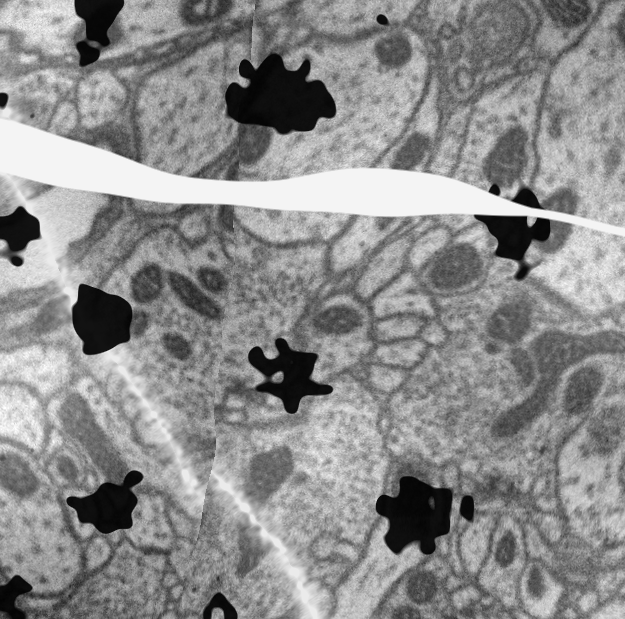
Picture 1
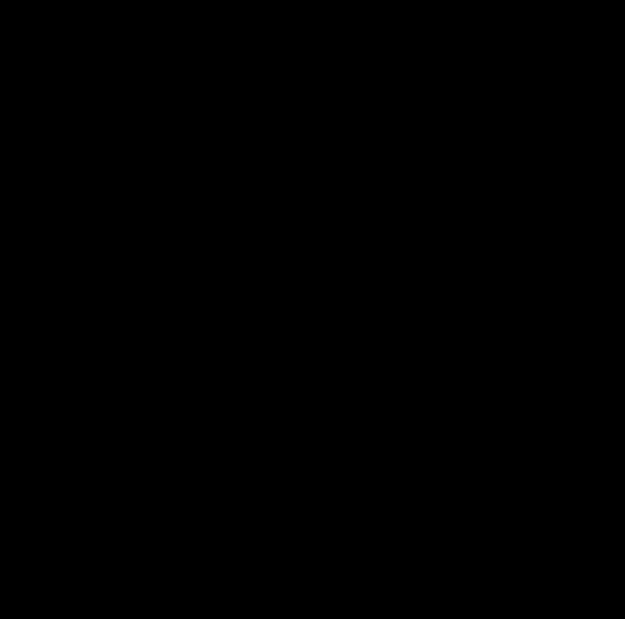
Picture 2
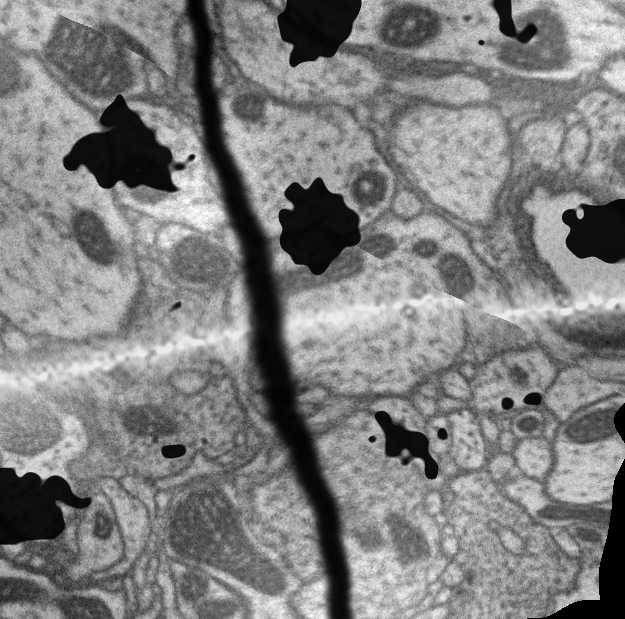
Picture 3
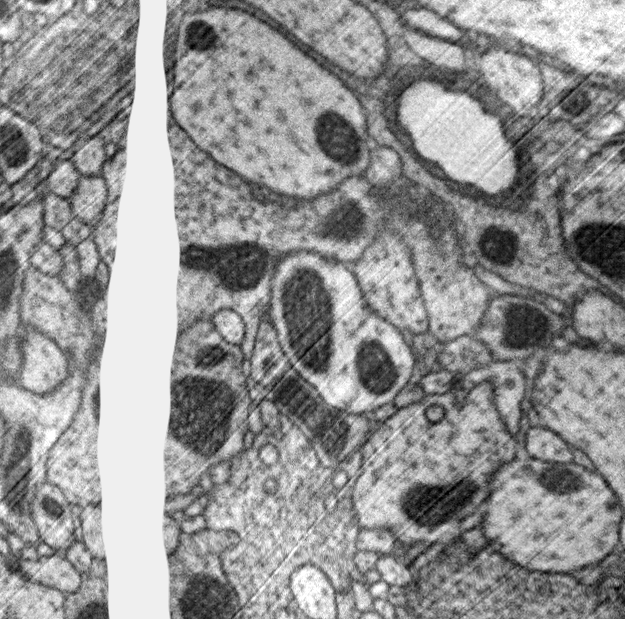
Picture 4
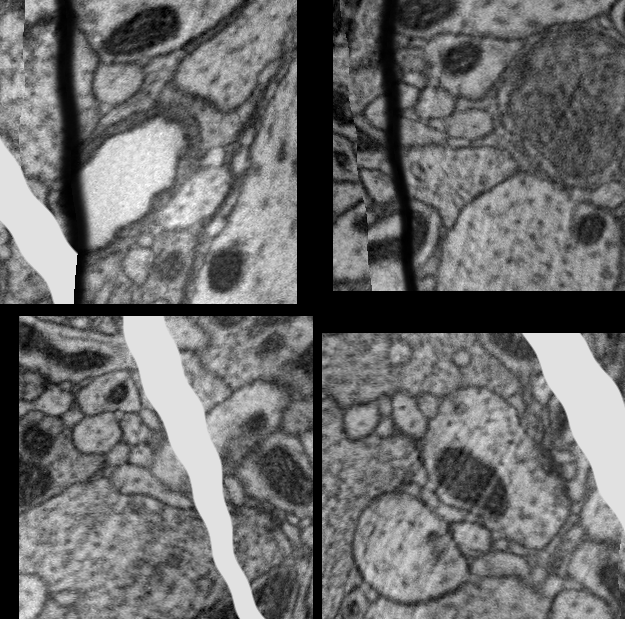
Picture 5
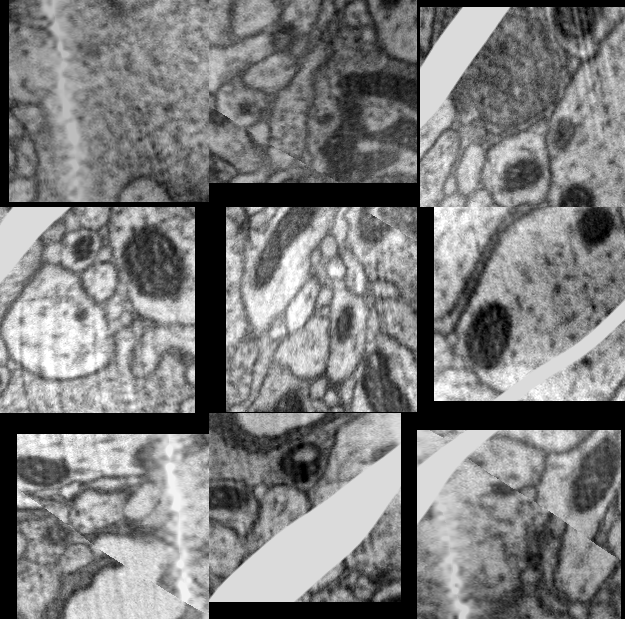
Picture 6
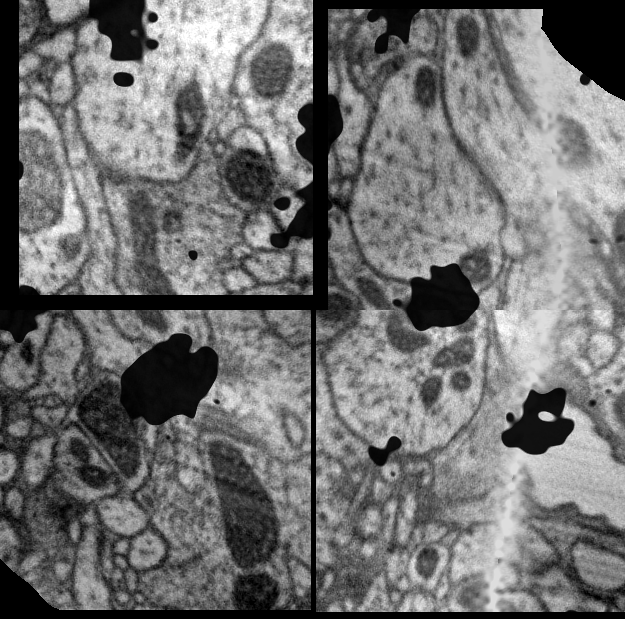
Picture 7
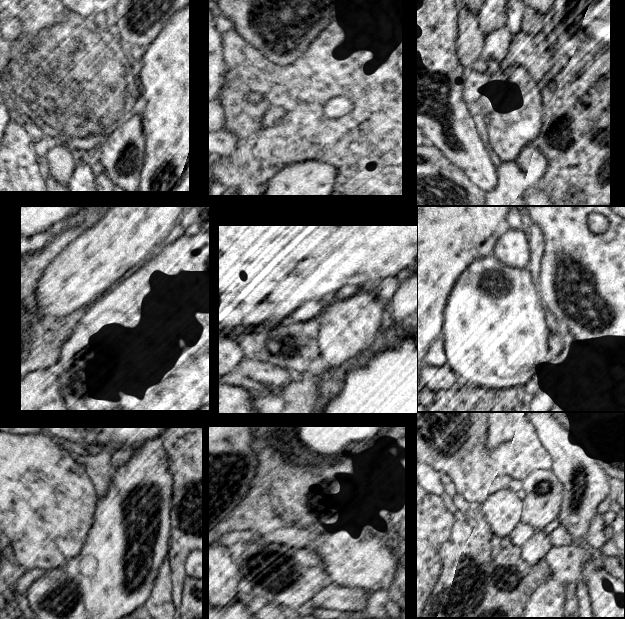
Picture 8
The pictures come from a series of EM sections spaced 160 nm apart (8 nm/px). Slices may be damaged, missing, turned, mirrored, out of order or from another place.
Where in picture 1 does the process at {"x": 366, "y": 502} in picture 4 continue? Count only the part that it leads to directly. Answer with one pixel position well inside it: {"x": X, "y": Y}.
{"x": 106, "y": 442}

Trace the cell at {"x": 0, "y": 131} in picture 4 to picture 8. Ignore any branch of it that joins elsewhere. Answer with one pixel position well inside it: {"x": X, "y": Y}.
{"x": 121, "y": 162}

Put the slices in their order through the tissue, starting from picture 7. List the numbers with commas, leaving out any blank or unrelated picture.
7, 3, 1, 6, 5, 8, 4

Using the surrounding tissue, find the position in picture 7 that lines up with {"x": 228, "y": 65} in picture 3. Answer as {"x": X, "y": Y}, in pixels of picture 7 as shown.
{"x": 431, "y": 20}

